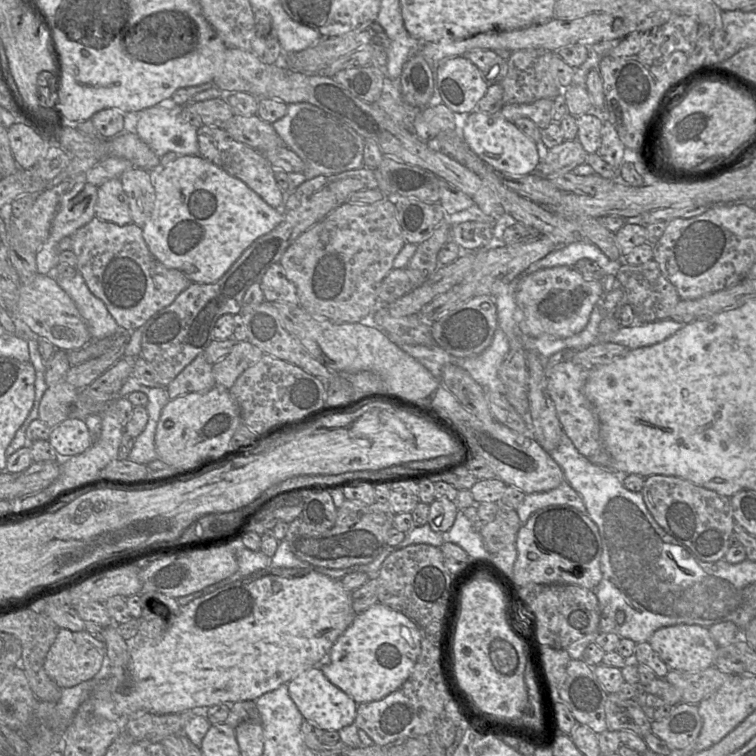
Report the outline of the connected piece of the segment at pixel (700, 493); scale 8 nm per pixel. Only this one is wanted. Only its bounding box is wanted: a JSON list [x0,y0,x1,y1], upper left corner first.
[641,474,735,562]

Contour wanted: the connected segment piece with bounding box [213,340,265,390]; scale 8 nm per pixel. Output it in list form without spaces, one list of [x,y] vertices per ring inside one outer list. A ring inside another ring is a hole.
[[[248,340],[236,342],[232,351],[213,365],[216,385],[228,390],[238,377],[248,368],[258,363],[265,353]]]

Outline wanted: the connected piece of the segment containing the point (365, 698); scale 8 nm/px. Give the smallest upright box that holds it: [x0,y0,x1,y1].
[319,603,422,704]

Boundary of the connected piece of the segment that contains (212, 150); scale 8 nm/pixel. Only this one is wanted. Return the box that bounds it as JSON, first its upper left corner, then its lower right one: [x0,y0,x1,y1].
[197,125,286,209]

